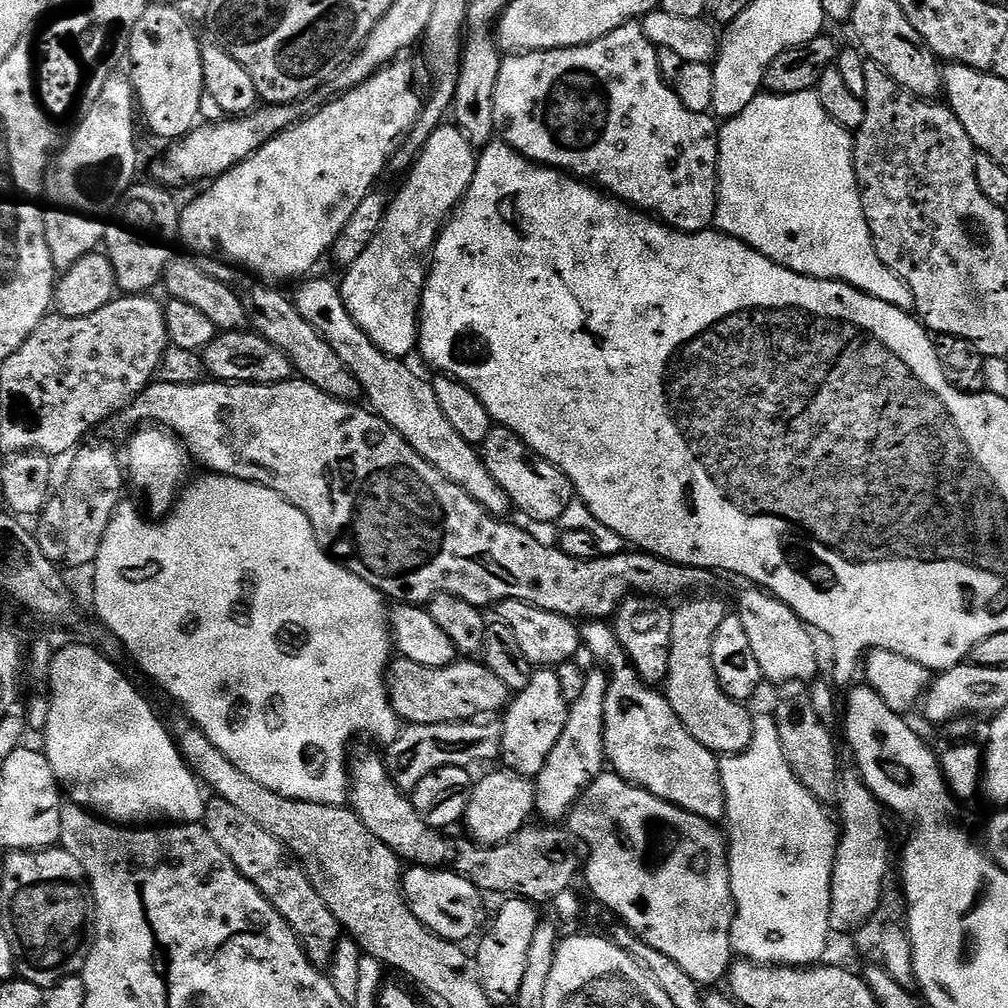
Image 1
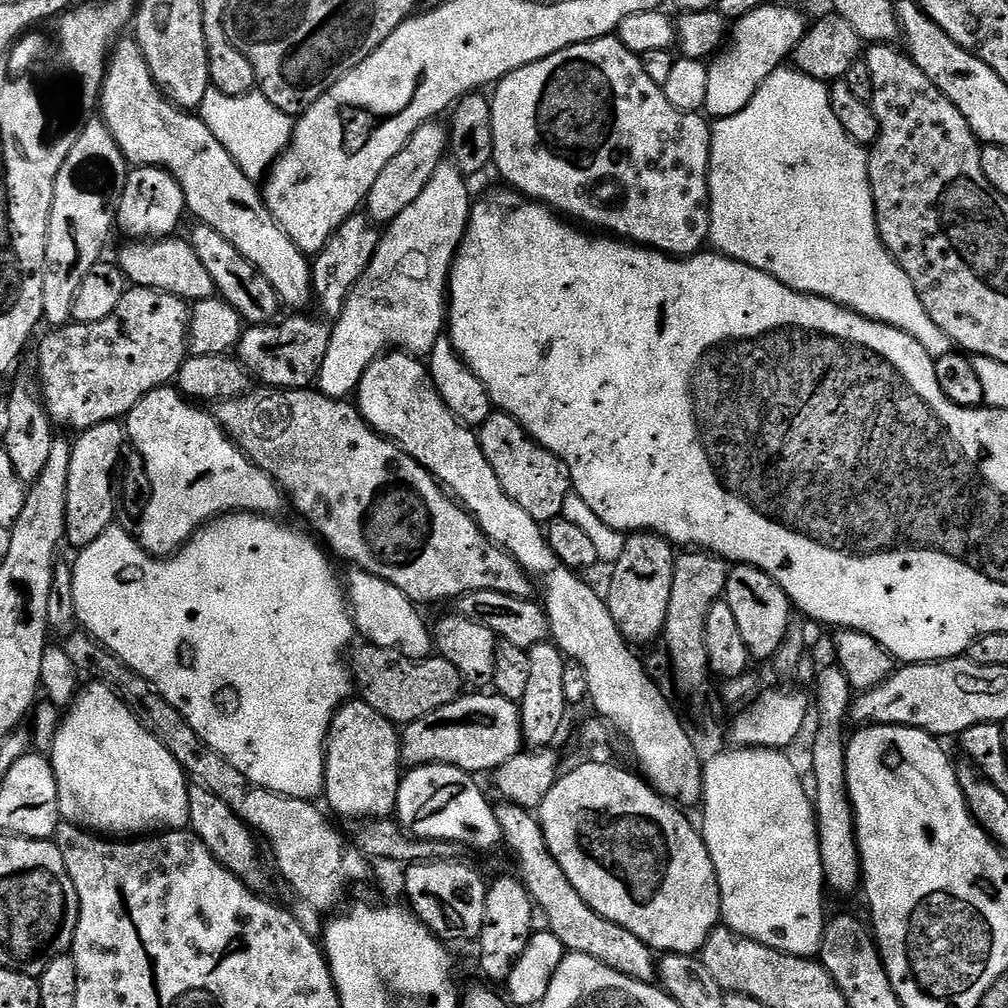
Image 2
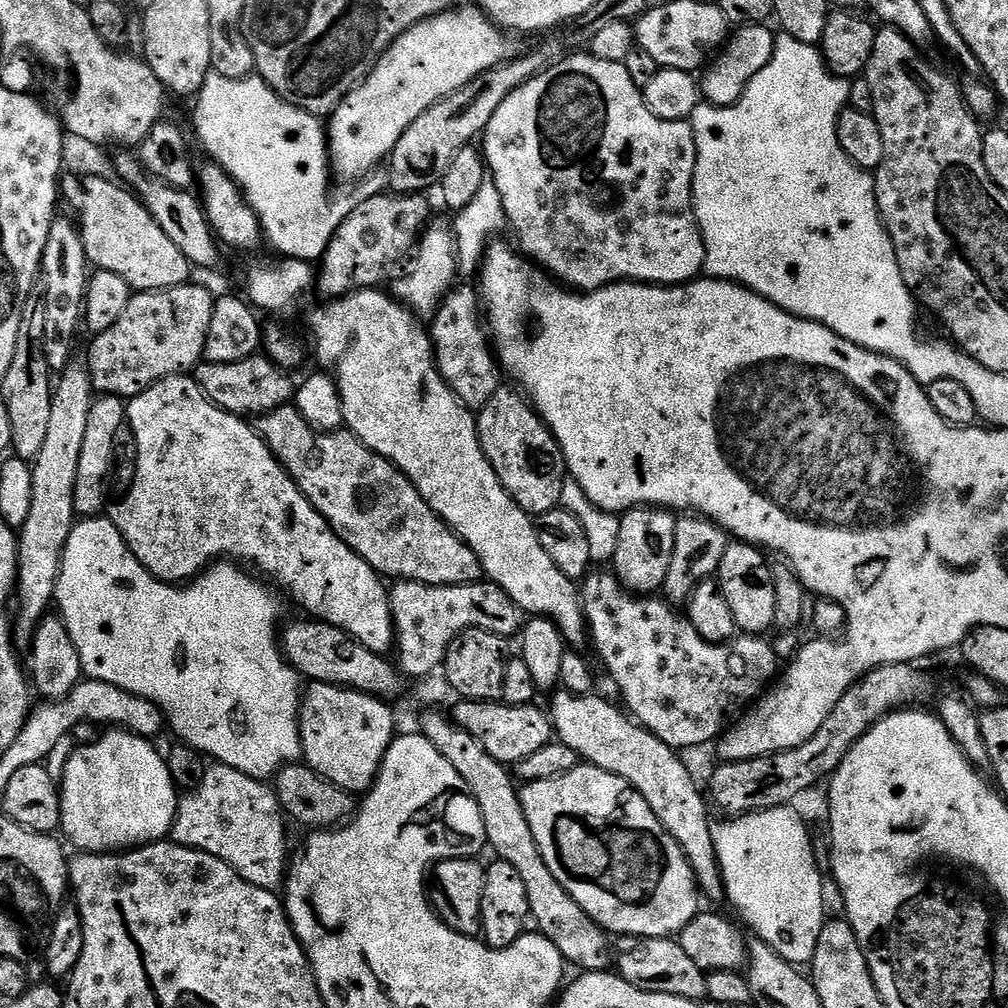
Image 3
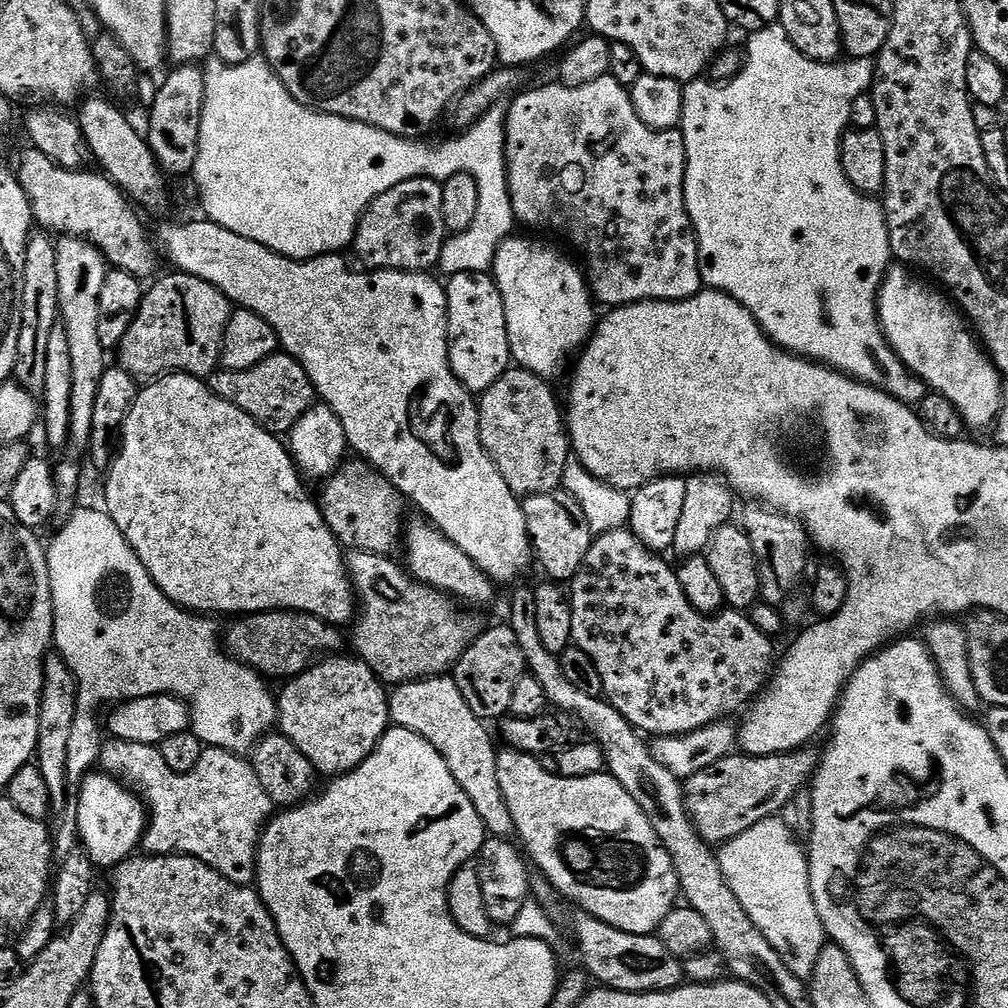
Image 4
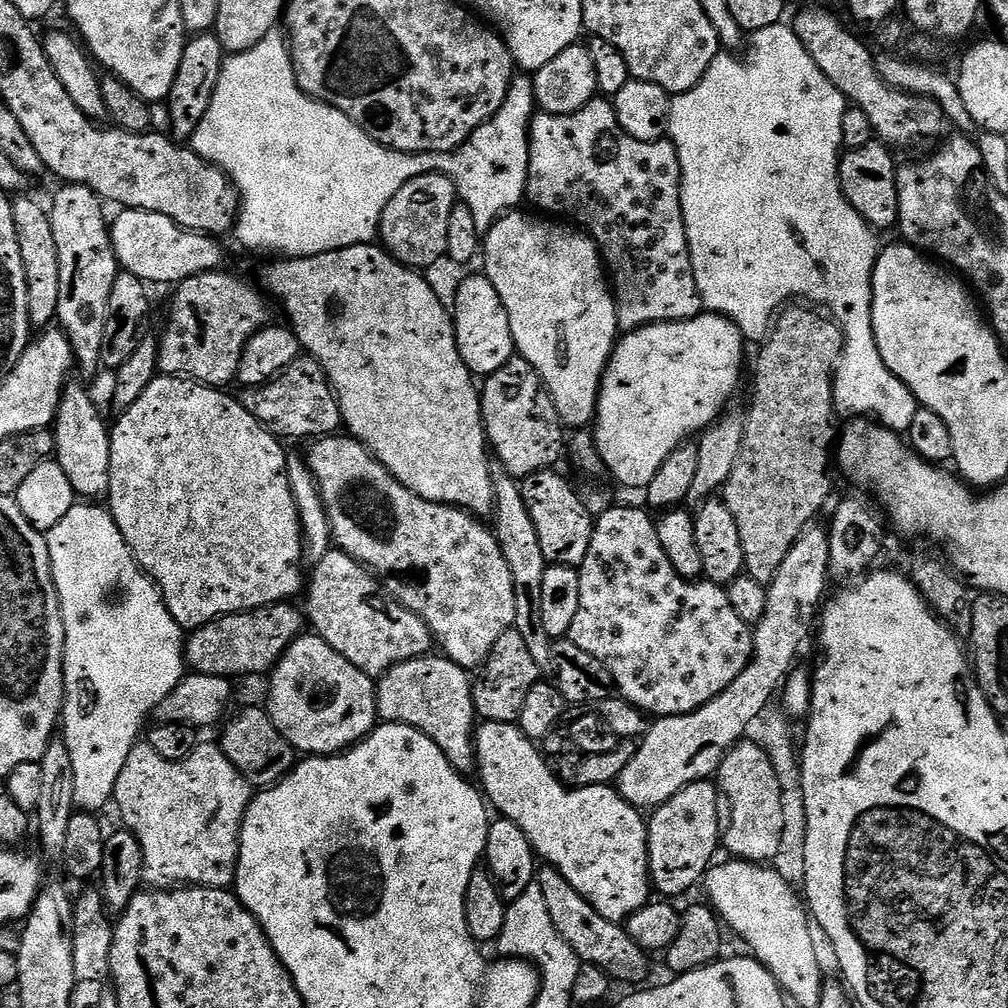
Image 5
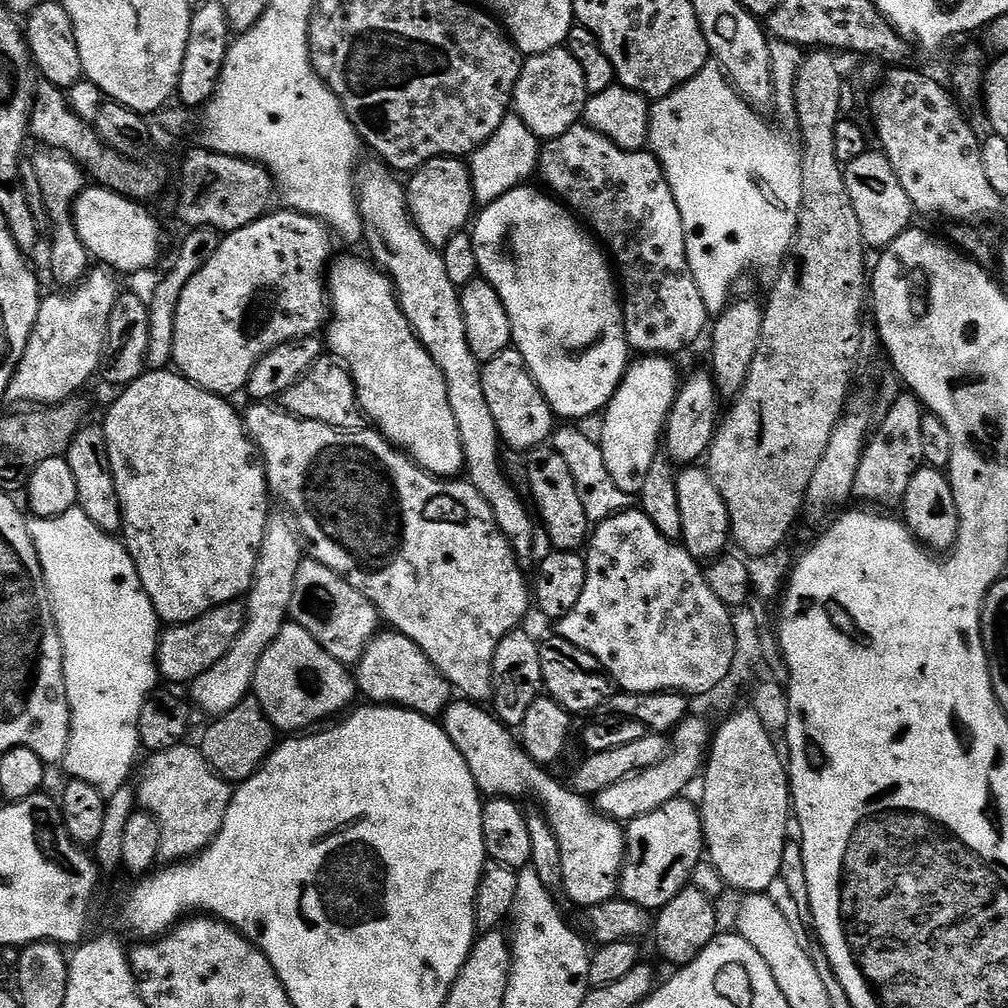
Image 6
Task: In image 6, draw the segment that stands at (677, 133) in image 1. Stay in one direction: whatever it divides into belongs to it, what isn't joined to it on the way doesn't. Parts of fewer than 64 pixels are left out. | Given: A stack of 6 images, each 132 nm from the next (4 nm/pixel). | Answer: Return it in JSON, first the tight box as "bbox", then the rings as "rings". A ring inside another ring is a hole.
{"bbox":[538,122,710,358],"rings":[[[577,122],[570,130],[566,130],[566,134],[554,137],[541,147],[538,172],[539,175],[544,175],[545,182],[549,184],[547,187],[551,189],[577,217],[582,218],[583,223],[599,237],[603,247],[610,253],[611,259],[615,261],[617,265],[619,265],[618,263],[621,264],[621,268],[618,268],[618,276],[622,281],[624,329],[628,335],[629,349],[631,349],[633,353],[640,352],[636,354],[668,358],[673,355],[671,352],[680,352],[683,348],[690,347],[703,332],[705,335],[706,329],[710,324],[710,313],[706,310],[706,306],[702,302],[702,294],[698,294],[698,286],[694,282],[694,274],[690,270],[690,262],[686,258],[686,234],[682,226],[682,214],[678,214],[678,202],[674,202],[674,194],[670,190],[668,179],[664,177],[664,172],[661,170],[660,164],[657,162],[655,156],[652,155],[651,151],[641,150],[638,152],[627,152],[624,148],[619,148],[615,142],[610,138],[606,138],[602,133],[594,131],[593,128],[588,127],[588,125],[583,122]]]}

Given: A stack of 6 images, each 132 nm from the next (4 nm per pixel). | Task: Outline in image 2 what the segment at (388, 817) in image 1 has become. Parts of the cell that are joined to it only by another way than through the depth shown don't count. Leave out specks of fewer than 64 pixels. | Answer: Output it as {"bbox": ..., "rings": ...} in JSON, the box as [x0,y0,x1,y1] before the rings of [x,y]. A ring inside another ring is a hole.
{"bbox":[324,698,402,822],"rings":[[[352,698],[339,708],[332,719],[324,749],[324,793],[329,804],[327,807],[333,813],[341,812],[344,816],[354,816],[362,822],[369,822],[391,817],[397,811],[402,779],[400,737],[397,725],[378,714],[378,710],[374,710],[365,700]]]}

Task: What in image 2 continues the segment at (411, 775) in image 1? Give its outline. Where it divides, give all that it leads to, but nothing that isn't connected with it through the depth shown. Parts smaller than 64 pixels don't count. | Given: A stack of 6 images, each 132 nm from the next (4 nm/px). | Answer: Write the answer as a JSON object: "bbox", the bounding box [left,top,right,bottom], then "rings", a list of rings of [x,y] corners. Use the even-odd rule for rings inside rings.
{"bbox":[400,694,524,773],"rings":[[[462,694],[454,702],[426,714],[426,718],[418,718],[413,724],[403,725],[400,737],[400,759],[408,768],[421,768],[423,764],[449,764],[461,768],[463,772],[495,773],[510,758],[514,758],[522,750],[524,731],[520,721],[520,706],[517,701],[507,700],[505,696],[495,694]]]}

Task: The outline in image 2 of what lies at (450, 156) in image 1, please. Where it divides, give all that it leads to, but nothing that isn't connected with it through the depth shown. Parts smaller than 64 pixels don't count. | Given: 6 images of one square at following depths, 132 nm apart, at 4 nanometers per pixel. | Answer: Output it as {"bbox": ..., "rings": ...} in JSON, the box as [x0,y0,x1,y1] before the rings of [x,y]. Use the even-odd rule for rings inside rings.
{"bbox":[318,163,473,400],"rings":[[[451,163],[441,164],[430,182],[426,182],[426,190],[422,190],[422,194],[418,194],[418,198],[414,198],[414,202],[410,202],[410,206],[406,206],[406,210],[402,210],[402,214],[383,229],[374,258],[370,258],[370,266],[366,266],[362,278],[358,278],[350,290],[343,310],[331,325],[330,346],[326,350],[326,358],[322,358],[318,377],[318,390],[323,396],[335,400],[351,397],[362,374],[377,356],[389,350],[399,350],[409,356],[424,358],[434,350],[434,342],[445,335],[450,303],[448,278],[452,275],[456,251],[464,241],[468,213],[473,206],[473,201],[468,200],[468,184],[469,181]]]}

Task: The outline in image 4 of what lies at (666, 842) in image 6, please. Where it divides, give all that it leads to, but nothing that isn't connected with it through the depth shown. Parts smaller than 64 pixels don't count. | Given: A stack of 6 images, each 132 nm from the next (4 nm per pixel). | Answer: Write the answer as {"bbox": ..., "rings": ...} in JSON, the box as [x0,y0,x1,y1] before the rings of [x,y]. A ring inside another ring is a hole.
{"bbox":[683,746,821,846],"rings":[[[805,746],[794,752],[786,752],[778,756],[749,756],[747,754],[733,754],[724,756],[714,766],[706,766],[698,774],[687,777],[683,781],[684,801],[688,807],[690,818],[698,830],[698,834],[710,845],[723,846],[729,840],[738,838],[750,826],[763,820],[771,820],[795,798],[800,787],[807,785],[820,767],[821,753],[815,752],[812,746]]]}

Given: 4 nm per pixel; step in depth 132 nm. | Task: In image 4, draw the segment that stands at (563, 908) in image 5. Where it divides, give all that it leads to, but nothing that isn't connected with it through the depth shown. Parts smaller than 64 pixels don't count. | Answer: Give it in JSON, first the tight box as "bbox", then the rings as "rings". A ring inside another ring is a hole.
{"bbox":[572,910,685,992],"rings":[[[576,910],[573,913],[572,932],[576,935],[576,944],[580,947],[581,958],[584,959],[582,964],[589,977],[597,985],[612,988],[615,992],[669,992],[685,983],[681,957],[672,954],[656,934],[651,936],[626,934],[626,930],[618,930],[614,926],[594,918],[589,912]]]}

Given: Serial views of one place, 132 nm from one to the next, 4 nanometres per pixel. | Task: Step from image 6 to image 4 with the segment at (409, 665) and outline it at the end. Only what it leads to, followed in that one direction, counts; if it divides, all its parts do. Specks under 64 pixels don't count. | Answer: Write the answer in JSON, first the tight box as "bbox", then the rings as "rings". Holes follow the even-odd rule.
{"bbox":[388,675,516,836],"rings":[[[451,675],[395,685],[388,698],[388,715],[395,727],[426,738],[426,742],[442,754],[442,762],[446,762],[450,774],[454,774],[454,782],[462,786],[466,798],[470,798],[474,810],[478,810],[478,818],[482,818],[488,836],[516,836],[510,806],[506,806],[506,798],[502,798],[502,786],[498,786],[498,747],[488,733],[489,725],[470,710]]]}

